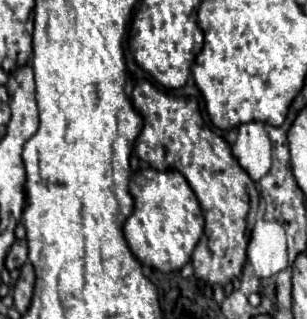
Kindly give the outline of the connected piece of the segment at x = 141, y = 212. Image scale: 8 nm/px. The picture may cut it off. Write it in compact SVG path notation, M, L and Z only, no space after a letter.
M146 168L132 176L130 194L134 198L134 212L124 224L124 236L130 250L146 266L158 268L162 272L180 270L190 262L190 256L204 232L202 208L190 184L174 168Z

